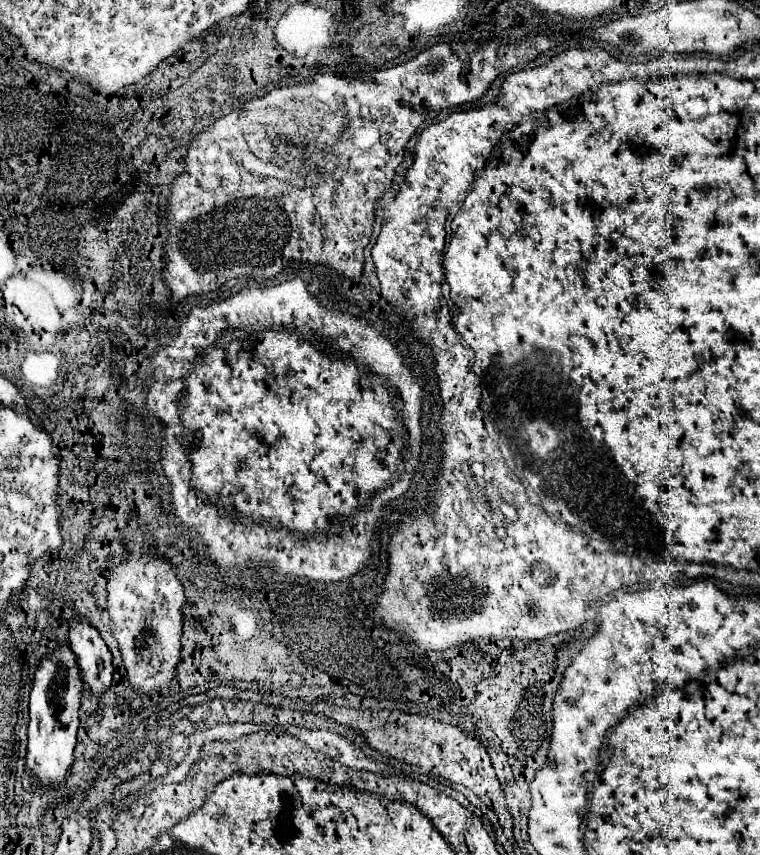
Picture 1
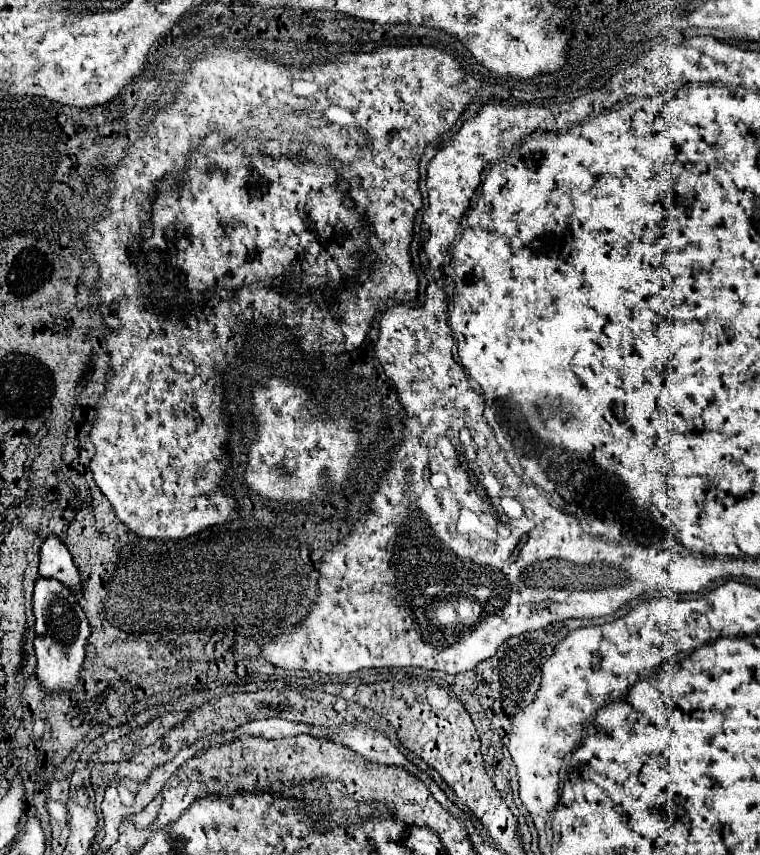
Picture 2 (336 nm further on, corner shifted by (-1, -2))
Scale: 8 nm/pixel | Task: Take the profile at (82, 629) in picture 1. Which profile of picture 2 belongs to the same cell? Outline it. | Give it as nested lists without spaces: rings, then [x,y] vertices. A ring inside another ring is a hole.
[[[49,535],[39,551],[39,575],[41,577],[57,577],[61,583],[69,585],[75,593],[81,587],[79,571],[73,565],[71,553],[61,543],[59,537]]]

